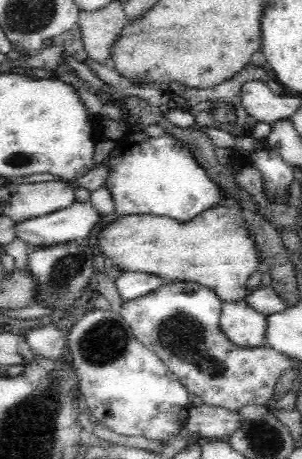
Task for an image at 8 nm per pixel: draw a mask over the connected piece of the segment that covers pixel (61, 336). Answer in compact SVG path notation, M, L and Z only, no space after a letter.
M53 324L31 329L25 337L31 352L38 358L57 362L66 356L66 334Z

